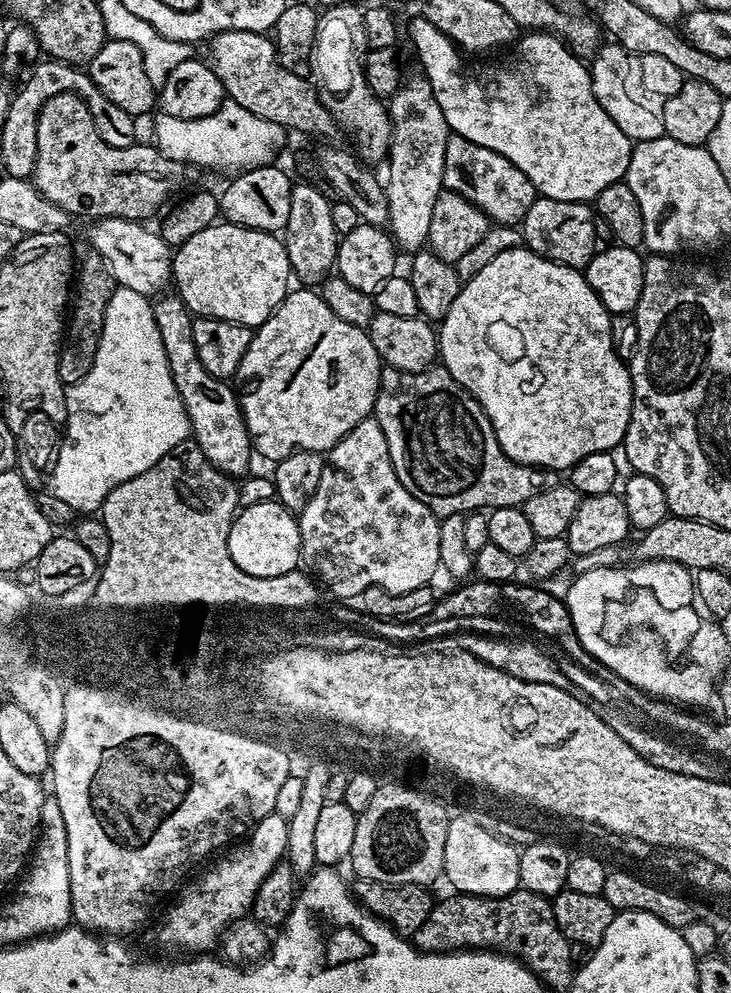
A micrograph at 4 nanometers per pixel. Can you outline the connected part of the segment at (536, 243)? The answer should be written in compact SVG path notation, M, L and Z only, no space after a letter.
M537 195L535 202L530 206L530 210L526 210L522 221L524 244L531 252L538 254L542 258L553 260L562 266L570 266L571 268L583 270L592 261L592 257L598 251L598 243L596 244L596 224L598 228L597 217L587 203L562 202L554 198Z

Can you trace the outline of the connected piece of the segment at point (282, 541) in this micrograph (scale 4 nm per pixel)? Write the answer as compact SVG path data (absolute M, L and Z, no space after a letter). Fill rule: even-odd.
M277 499L258 502L258 506L240 508L230 526L228 549L230 558L234 558L234 566L246 570L246 574L254 574L258 578L267 580L282 578L287 572L297 571L298 565L301 563L300 521L293 513L287 512Z

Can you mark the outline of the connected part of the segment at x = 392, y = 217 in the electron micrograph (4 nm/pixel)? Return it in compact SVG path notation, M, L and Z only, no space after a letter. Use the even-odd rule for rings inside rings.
M416 74L403 81L400 87L392 93L390 99L387 101L386 107L388 109L388 117L392 120L392 145L388 148L388 155L386 157L386 165L388 164L388 180L386 176L386 183L384 189L386 190L386 198L388 199L388 223L387 227L390 229L390 235L399 251L401 253L415 254L425 247L428 243L428 235L430 234L430 217L434 210L434 202L438 198L438 194L445 191L444 187L444 167L446 166L446 142L450 135L450 129L446 122L446 114L442 114L442 106L438 106L438 98L434 98L434 90L430 90L430 82L424 79L423 75Z

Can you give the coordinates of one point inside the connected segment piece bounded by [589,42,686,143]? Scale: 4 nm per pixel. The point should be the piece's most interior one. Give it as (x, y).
(610, 62)

